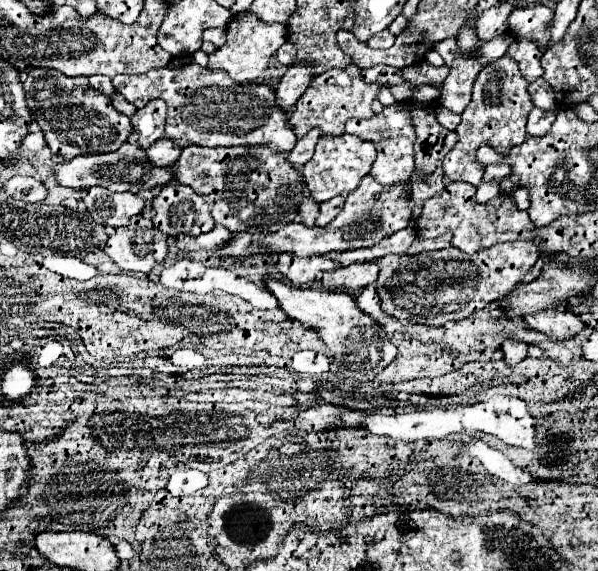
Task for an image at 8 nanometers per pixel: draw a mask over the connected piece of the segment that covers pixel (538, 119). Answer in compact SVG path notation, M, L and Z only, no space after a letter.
M533 108L529 114L529 122L527 122L527 134L529 136L545 136L547 130L551 128L555 120L555 114L543 114L543 110Z

